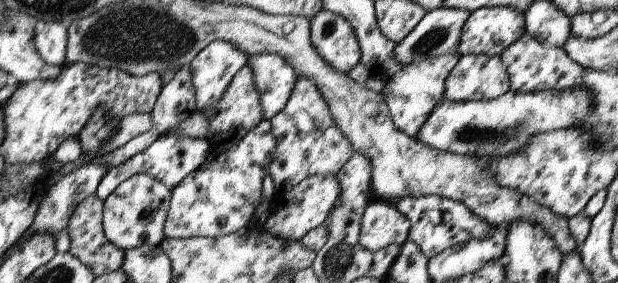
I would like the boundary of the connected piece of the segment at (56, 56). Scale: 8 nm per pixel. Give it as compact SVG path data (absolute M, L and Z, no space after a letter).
M48 20L43 31L34 35L35 49L49 66L63 67L66 64L67 30L67 23Z

